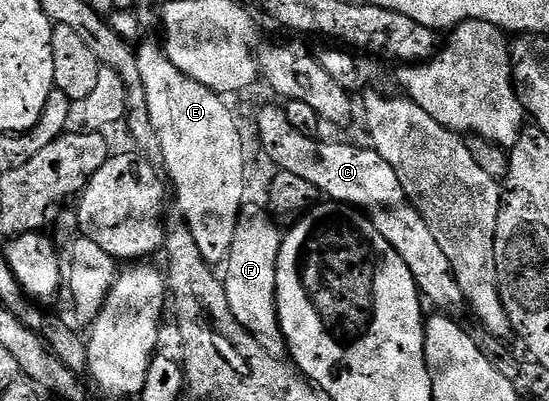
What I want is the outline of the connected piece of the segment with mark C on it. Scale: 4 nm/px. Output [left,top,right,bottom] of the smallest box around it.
[258,107,464,310]

